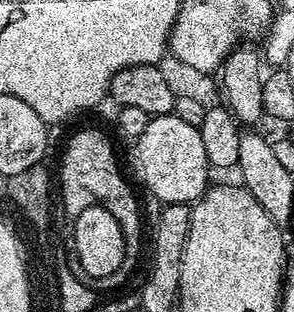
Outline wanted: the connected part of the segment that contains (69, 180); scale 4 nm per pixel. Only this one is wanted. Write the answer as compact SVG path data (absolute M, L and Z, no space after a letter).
M77 130L70 136L69 143L61 154L61 202L69 216L75 216L92 206L107 208L107 212L111 212L111 216L119 220L119 228L123 228L129 250L133 250L133 246L143 246L137 198L133 195L128 180L121 175L117 154L103 131Z

